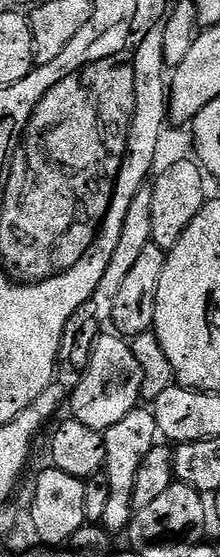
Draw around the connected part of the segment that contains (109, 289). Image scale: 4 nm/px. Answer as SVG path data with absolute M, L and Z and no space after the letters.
M146 183L130 199L130 211L126 211L126 219L122 219L122 235L118 235L118 247L114 247L114 255L110 255L110 263L106 263L106 272L94 287L94 295L66 323L62 331L62 343L60 344L60 361L72 361L73 378L78 379L86 371L90 363L90 355L94 349L94 343L100 338L102 330L111 322L114 311L114 299L122 288L122 282L126 280L127 273L133 269L134 263L140 256L140 252L152 244L150 227L152 226L152 200L154 191L151 184Z

